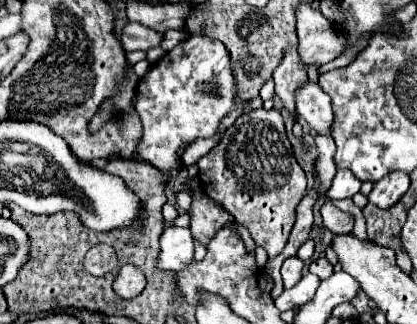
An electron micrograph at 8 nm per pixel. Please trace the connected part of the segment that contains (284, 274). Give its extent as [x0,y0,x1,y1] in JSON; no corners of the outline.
[281,258,303,288]

